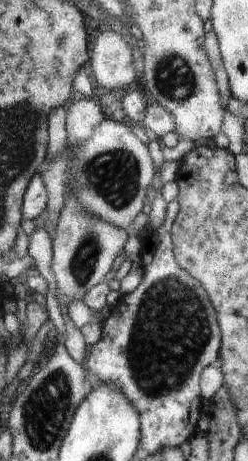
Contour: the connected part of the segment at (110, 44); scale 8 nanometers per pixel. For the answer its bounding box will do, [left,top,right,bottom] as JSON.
[91,27,140,93]

